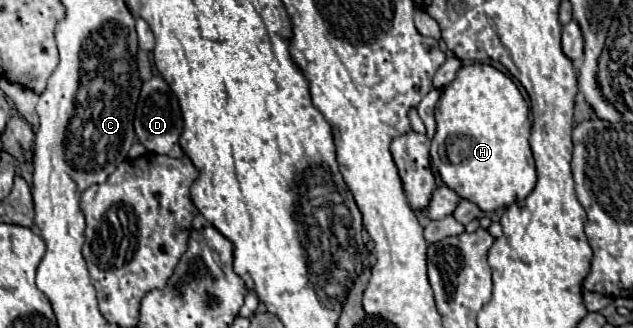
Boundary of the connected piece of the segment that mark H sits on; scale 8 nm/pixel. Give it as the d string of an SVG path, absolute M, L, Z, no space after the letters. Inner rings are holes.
M488 63L464 65L456 79L442 89L436 109L436 135L432 139L432 165L438 169L442 181L454 189L462 199L478 205L482 211L496 211L526 197L536 185L534 157L528 145L530 119L528 103L514 81Z

